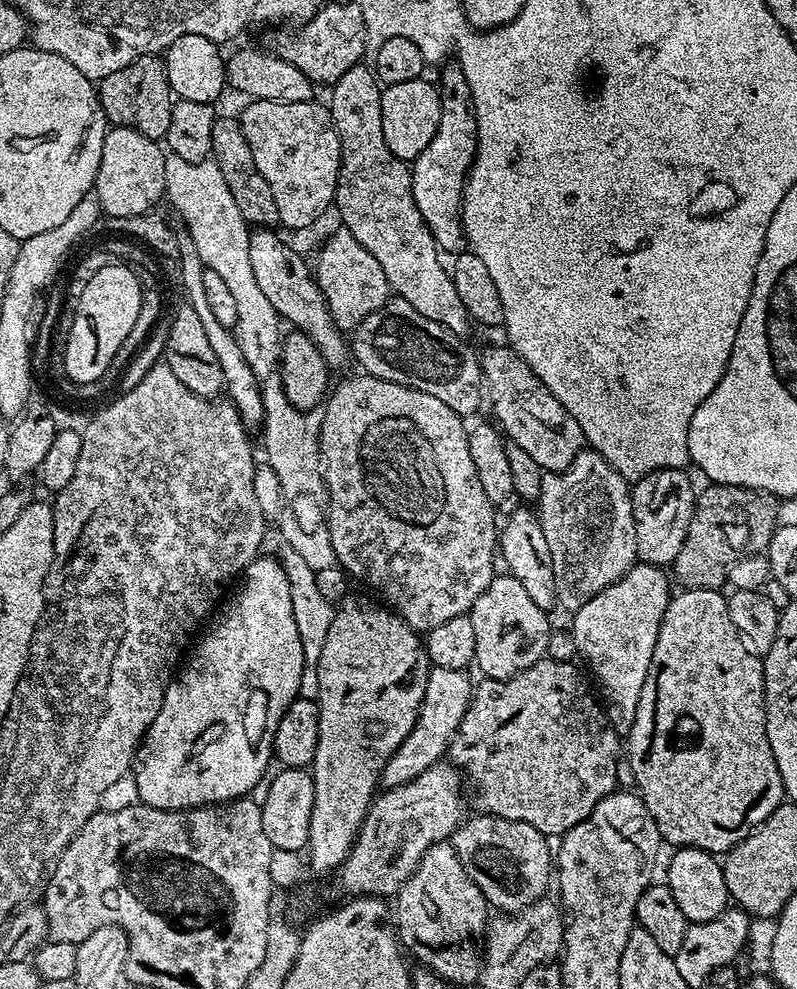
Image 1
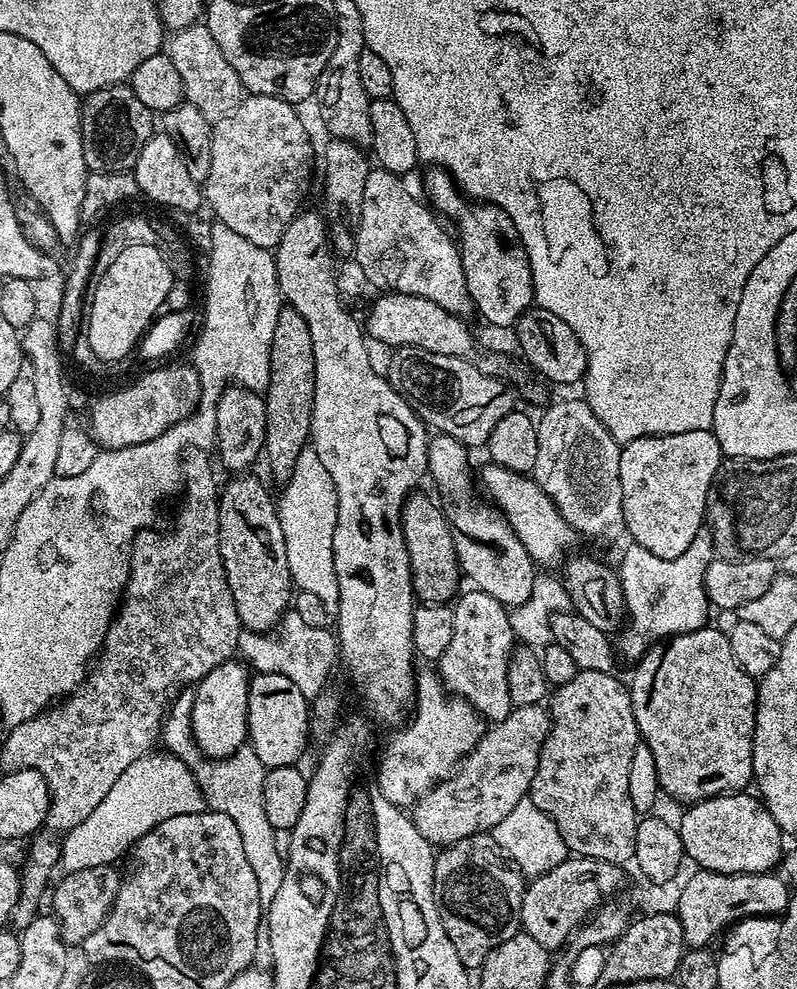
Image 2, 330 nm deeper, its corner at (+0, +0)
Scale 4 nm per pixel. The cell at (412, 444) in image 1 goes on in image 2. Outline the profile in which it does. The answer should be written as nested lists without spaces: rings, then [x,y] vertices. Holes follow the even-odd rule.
[[[419,494],[409,496],[404,501],[404,509],[400,511],[400,521],[406,550],[410,554],[412,591],[415,599],[422,604],[448,604],[455,601],[461,591],[462,573],[456,557],[456,536],[453,525],[445,509],[435,499],[433,500]]]

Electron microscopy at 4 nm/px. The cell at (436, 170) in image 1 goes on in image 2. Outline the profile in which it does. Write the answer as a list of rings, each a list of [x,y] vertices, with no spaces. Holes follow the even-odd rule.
[[[443,166],[435,167],[424,176],[424,188],[428,191],[426,200],[441,217],[449,216],[450,219],[456,220],[456,228],[460,231],[458,247],[462,258],[462,270],[466,274],[466,290],[472,299],[472,307],[478,316],[480,312],[481,318],[489,320],[494,327],[511,329],[520,319],[521,314],[533,307],[532,296],[537,295],[537,290],[532,285],[532,267],[530,266],[530,258],[526,254],[526,246],[522,242],[522,238],[516,235],[514,222],[497,204],[487,202],[470,202],[474,204],[467,204],[464,201],[466,199],[465,193],[460,185],[452,179],[452,173]]]

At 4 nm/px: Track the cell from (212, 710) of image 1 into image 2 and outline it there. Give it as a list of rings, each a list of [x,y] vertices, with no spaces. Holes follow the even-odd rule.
[[[233,658],[222,666],[214,666],[214,670],[210,670],[210,674],[206,674],[195,685],[192,697],[192,737],[205,756],[227,758],[235,756],[238,749],[245,747],[248,738],[249,681],[249,669],[239,659]]]

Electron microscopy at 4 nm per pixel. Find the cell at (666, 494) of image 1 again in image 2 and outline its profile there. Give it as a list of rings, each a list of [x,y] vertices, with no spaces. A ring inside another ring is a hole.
[[[686,430],[686,434],[666,434],[634,438],[620,449],[618,474],[622,482],[624,528],[637,544],[662,559],[678,558],[695,534],[706,524],[708,492],[722,463],[720,443],[710,430]]]

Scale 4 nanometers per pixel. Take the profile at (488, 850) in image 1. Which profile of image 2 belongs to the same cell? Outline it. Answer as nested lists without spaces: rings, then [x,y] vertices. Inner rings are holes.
[[[491,834],[467,836],[466,838],[462,838],[457,844],[447,845],[447,847],[437,855],[436,865],[434,866],[434,882],[432,883],[434,898],[438,903],[438,914],[442,918],[442,926],[446,926],[446,938],[450,938],[450,942],[454,942],[454,950],[458,950],[458,958],[462,961],[465,968],[469,970],[479,969],[480,965],[483,964],[484,959],[486,958],[486,954],[490,954],[490,950],[494,950],[494,946],[506,942],[506,938],[514,938],[514,934],[521,931],[520,915],[522,914],[522,896],[525,887],[525,874],[516,867],[511,857],[504,852],[502,846],[495,841]]]

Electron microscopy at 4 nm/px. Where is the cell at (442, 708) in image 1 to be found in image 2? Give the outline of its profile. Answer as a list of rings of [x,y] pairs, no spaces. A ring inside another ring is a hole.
[[[466,592],[452,608],[454,638],[438,661],[438,675],[451,695],[474,706],[485,721],[495,722],[509,716],[514,707],[510,702],[508,663],[518,639],[511,630],[509,609],[505,604],[485,592]]]

